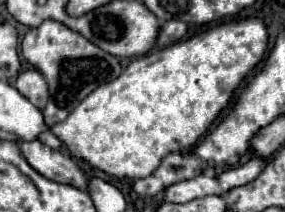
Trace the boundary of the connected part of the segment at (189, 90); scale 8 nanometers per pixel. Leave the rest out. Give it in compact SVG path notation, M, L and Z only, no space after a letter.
M247 17L241 21L215 25L175 45L151 51L151 55L131 59L125 71L115 81L99 85L71 111L65 121L53 125L51 131L71 151L73 157L85 159L91 167L99 171L105 171L117 179L147 177L159 167L165 155L183 153L195 147L199 137L205 135L217 115L231 103L231 97L239 89L241 81L263 59L267 45L269 33L261 17Z

